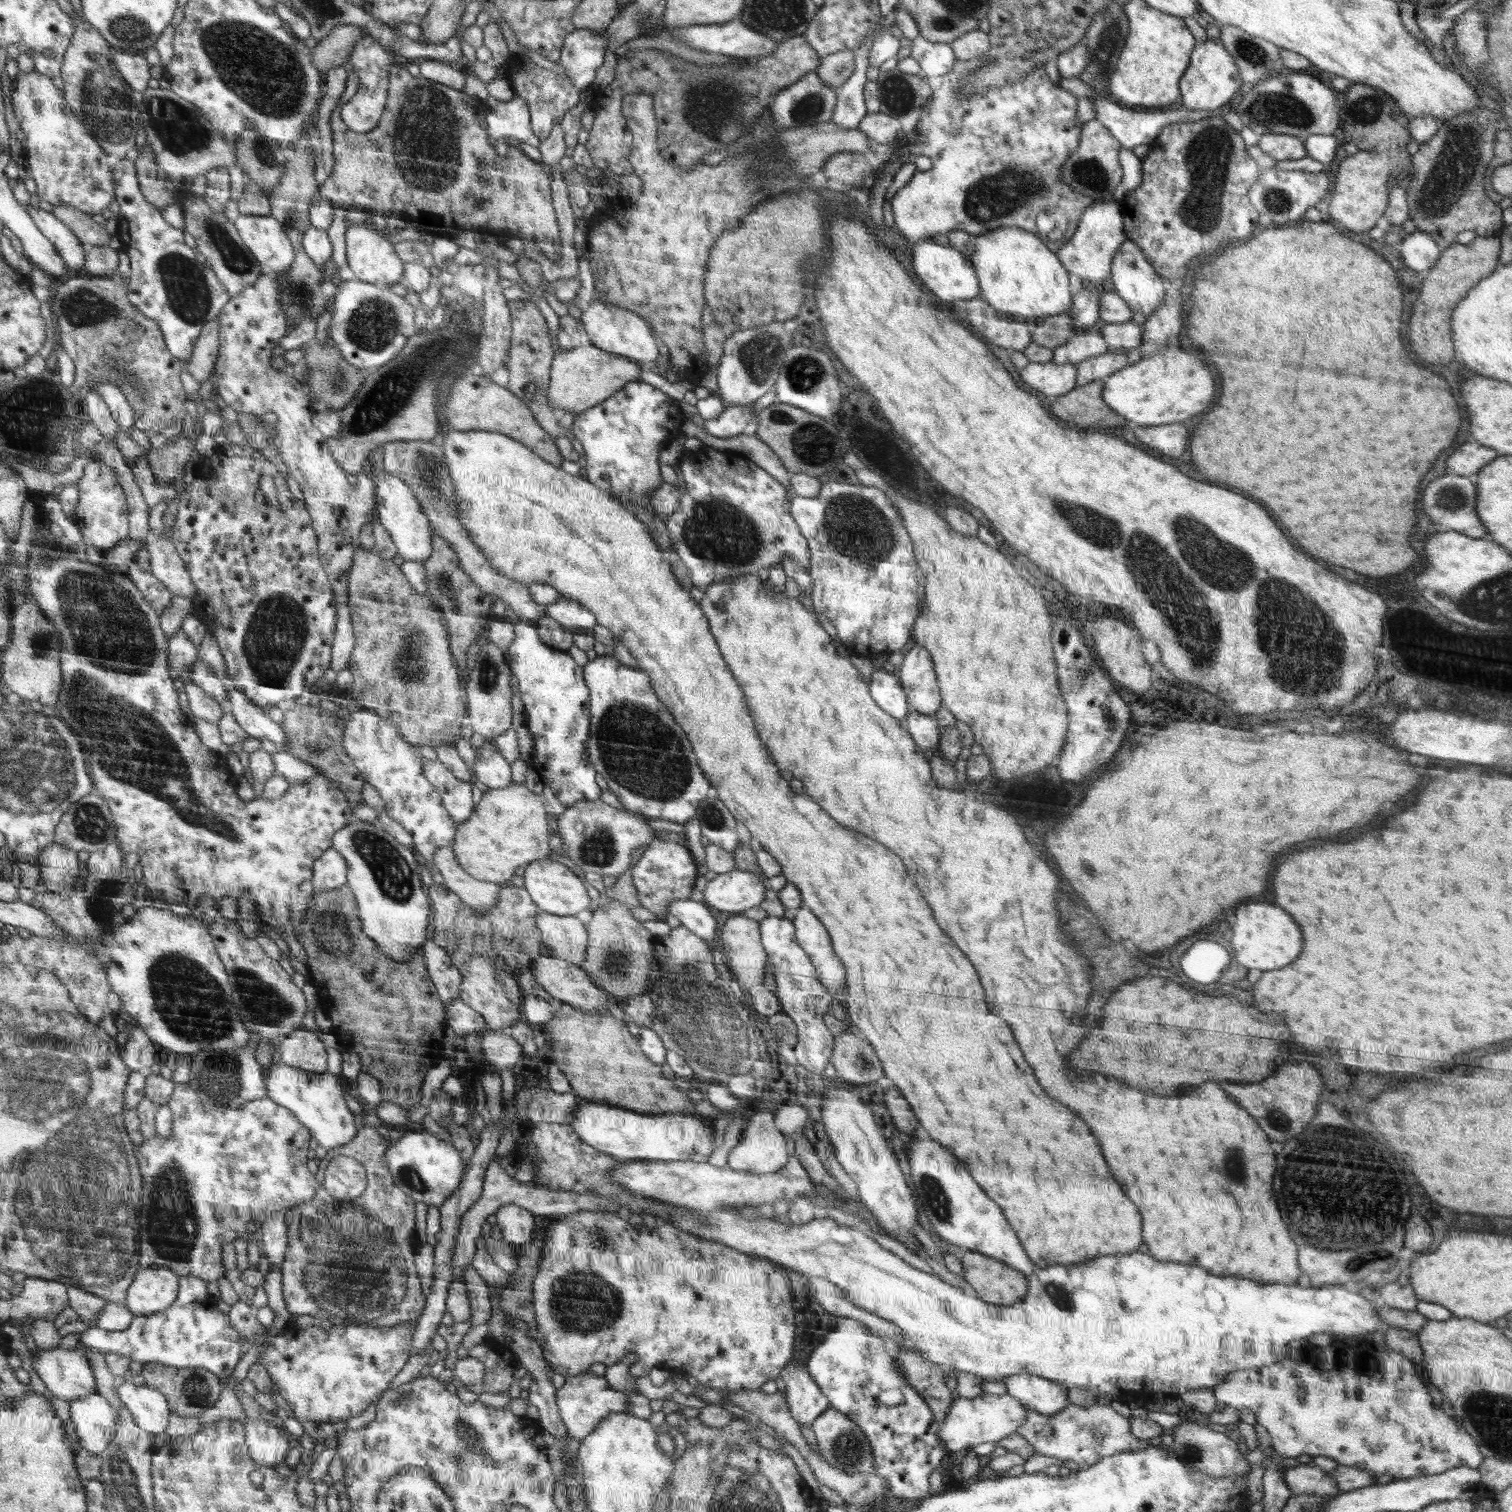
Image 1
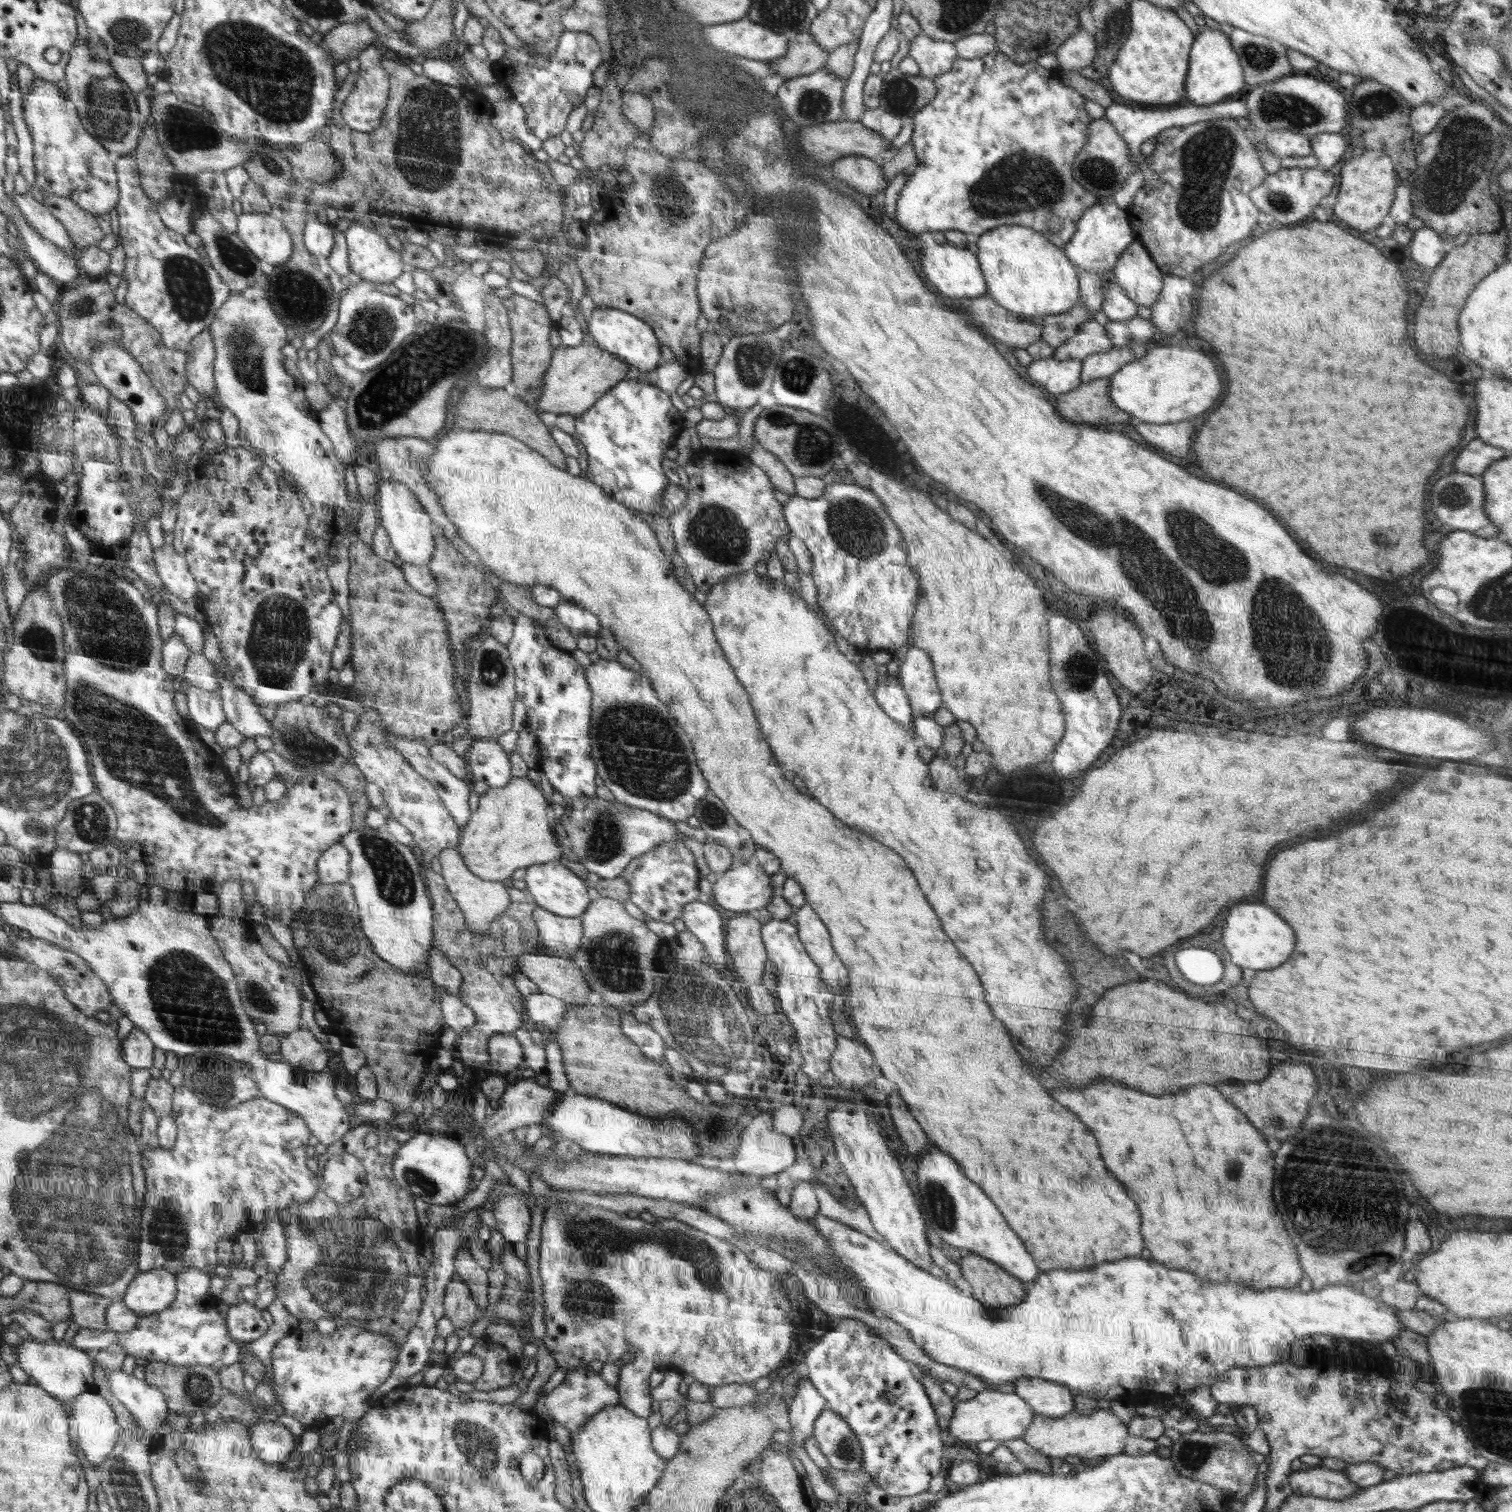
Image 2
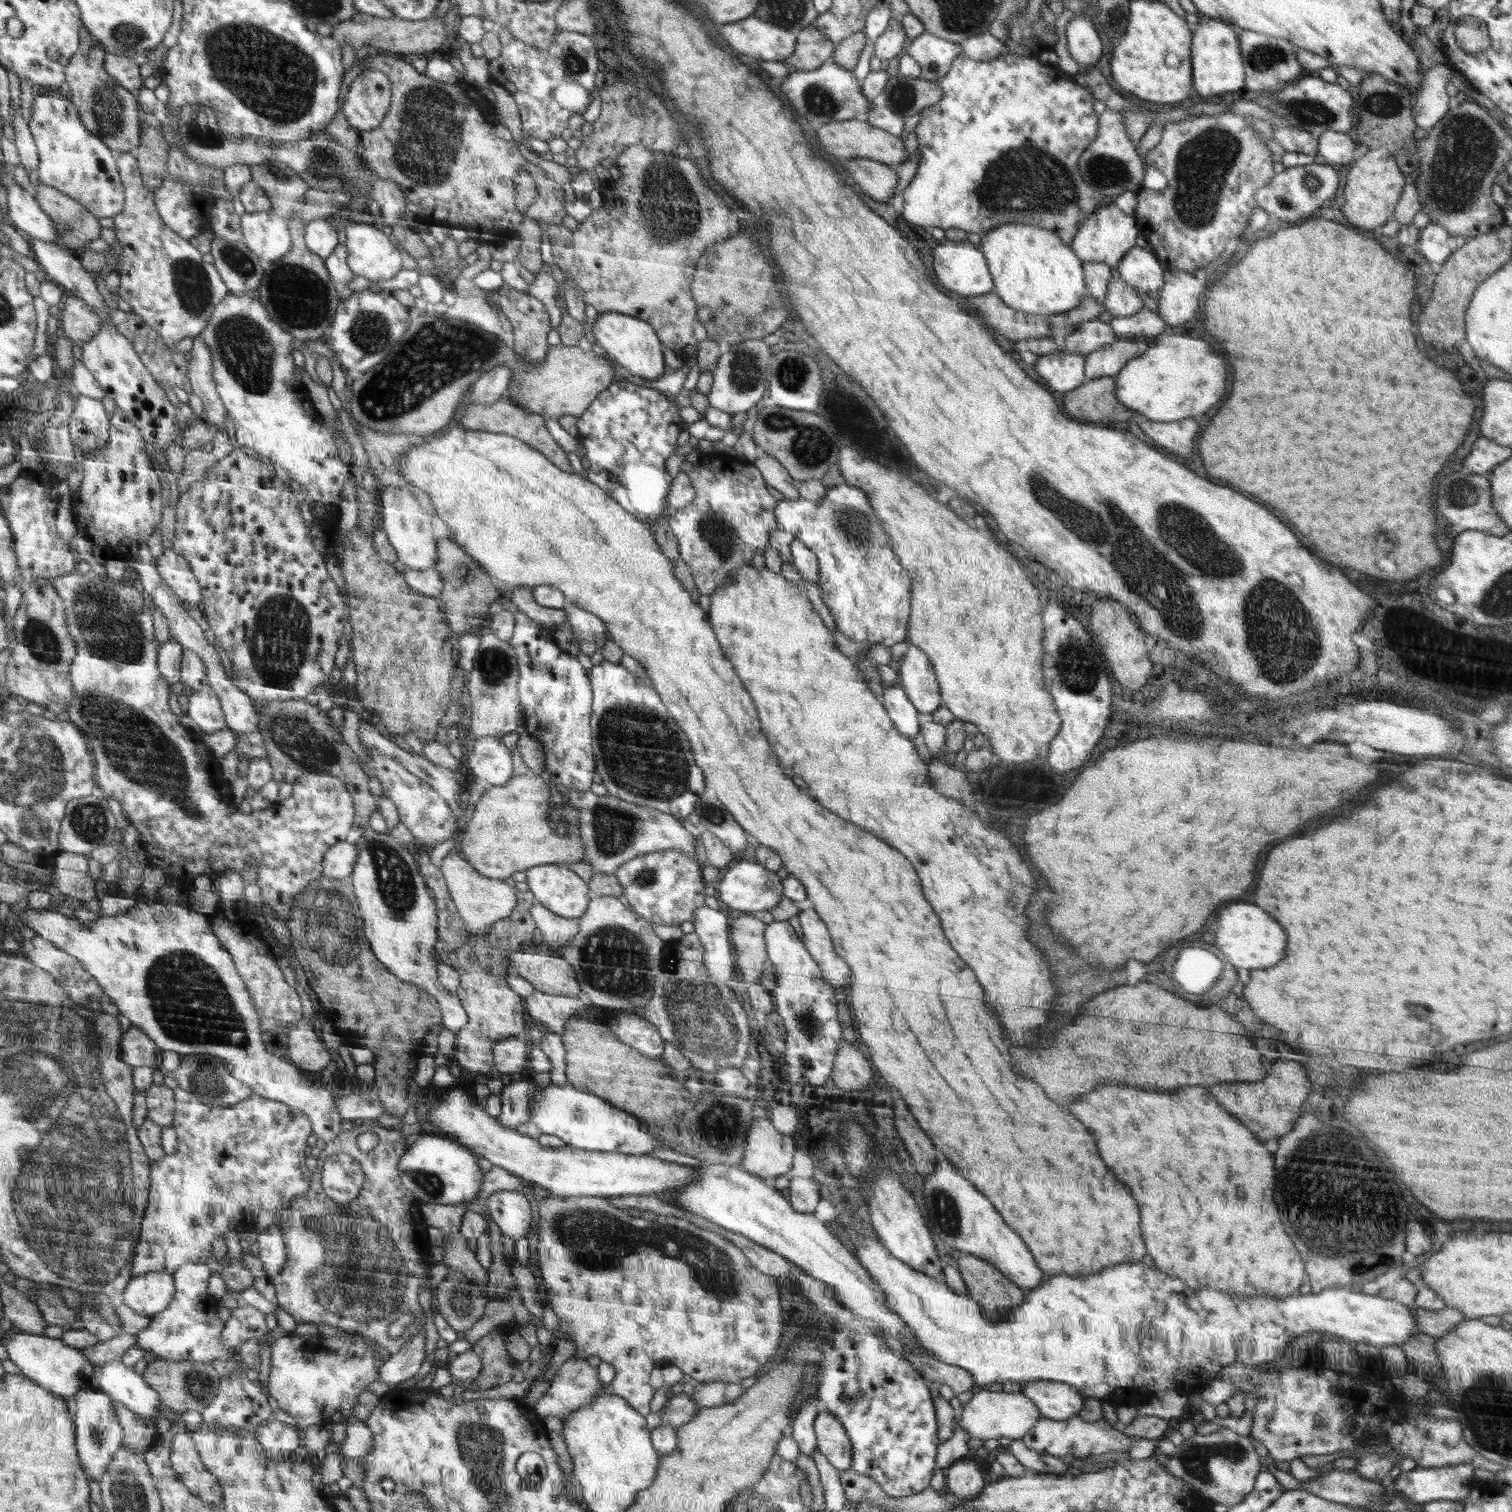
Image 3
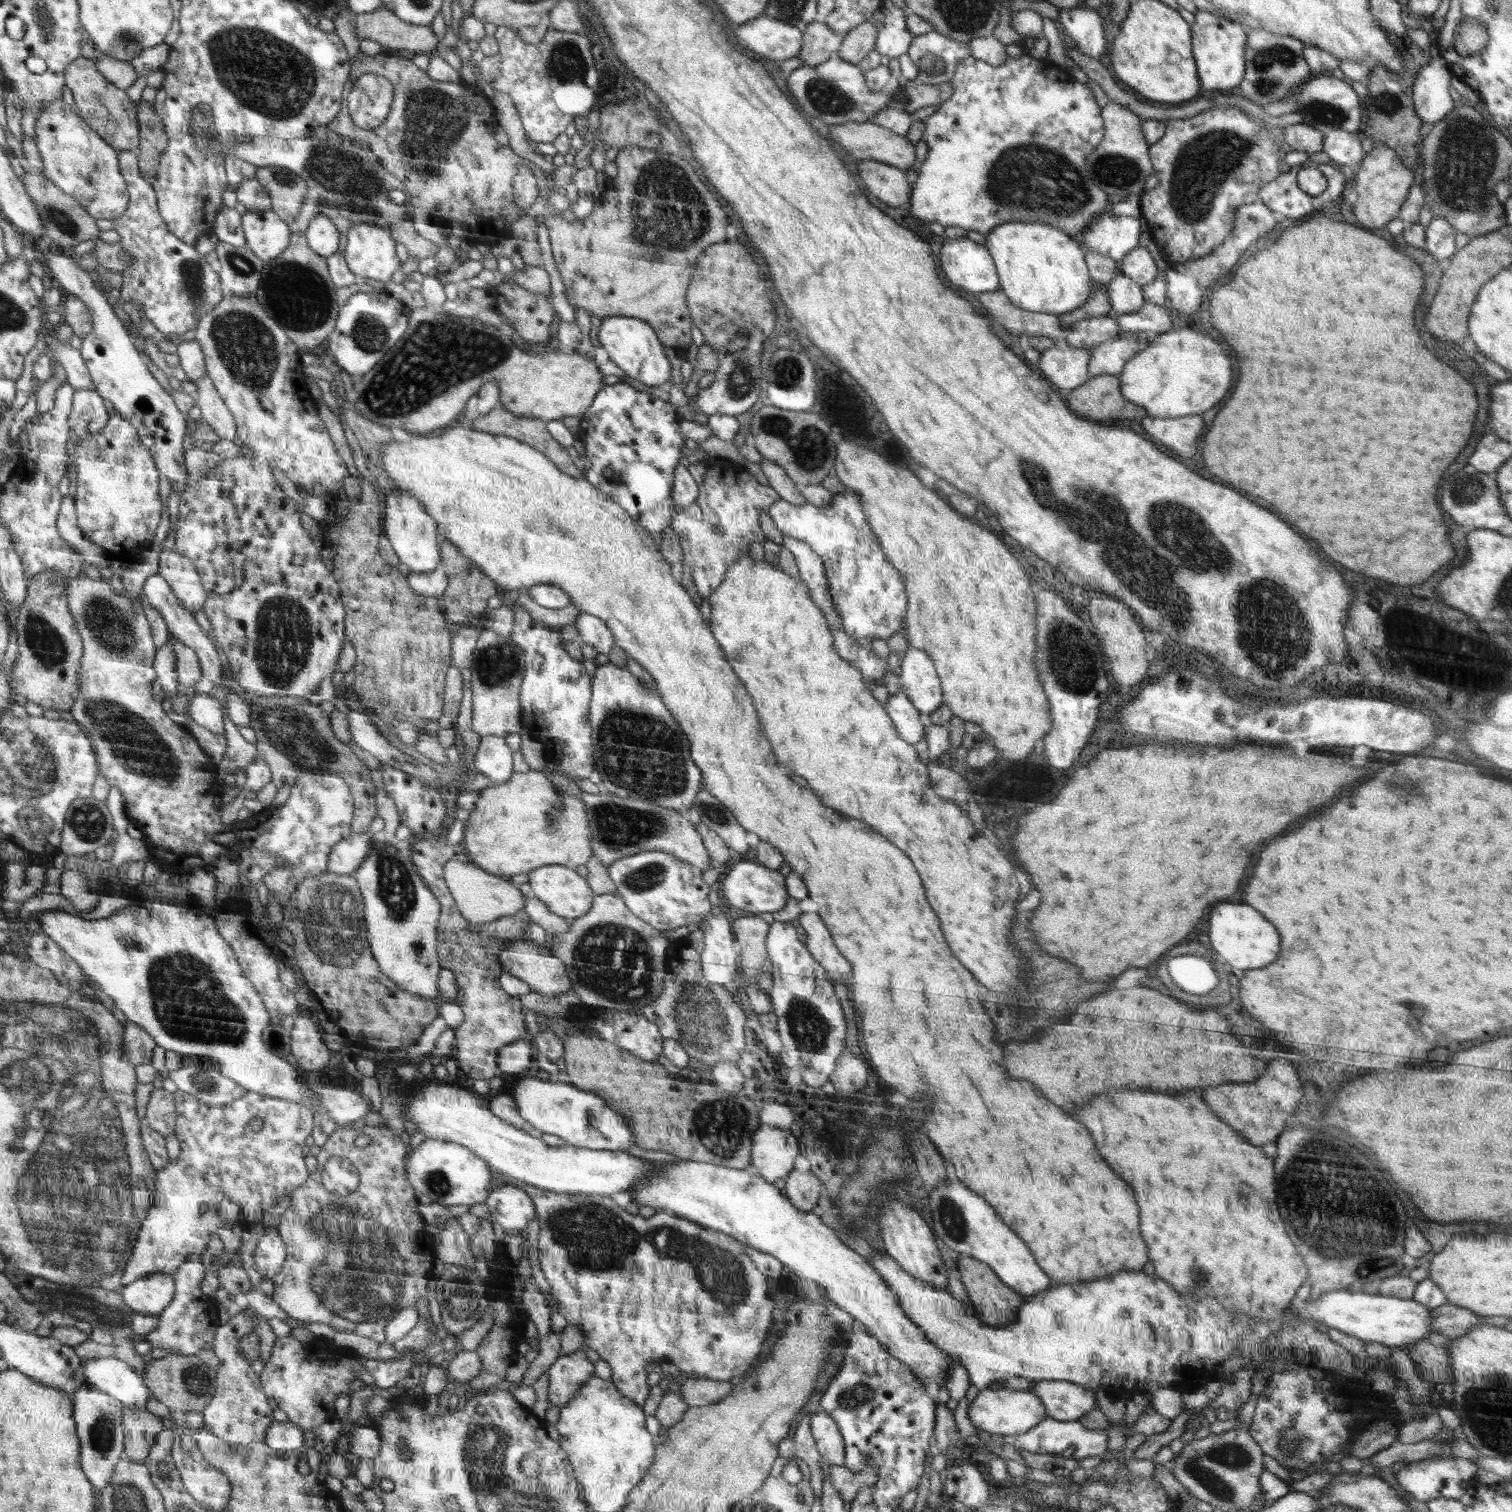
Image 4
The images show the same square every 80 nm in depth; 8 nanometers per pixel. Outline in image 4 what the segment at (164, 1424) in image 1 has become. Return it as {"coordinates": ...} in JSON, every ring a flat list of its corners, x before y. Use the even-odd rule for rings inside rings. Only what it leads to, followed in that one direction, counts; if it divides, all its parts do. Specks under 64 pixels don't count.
{"coordinates":[[114,1356,91,1358,86,1361,85,1367,91,1386,109,1392,126,1407,147,1410,153,1389,147,1384,145,1375,134,1365]]}

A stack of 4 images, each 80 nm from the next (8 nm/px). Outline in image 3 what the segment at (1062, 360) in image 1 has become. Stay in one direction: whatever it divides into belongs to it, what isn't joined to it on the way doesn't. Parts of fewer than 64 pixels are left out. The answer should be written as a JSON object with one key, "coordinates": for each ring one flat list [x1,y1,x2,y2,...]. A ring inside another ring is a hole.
{"coordinates":[[1099,318,1084,322,1069,334,1065,340,1063,352,1077,352,1078,354,1090,354,1101,348,1106,348,1117,341,1113,328]]}

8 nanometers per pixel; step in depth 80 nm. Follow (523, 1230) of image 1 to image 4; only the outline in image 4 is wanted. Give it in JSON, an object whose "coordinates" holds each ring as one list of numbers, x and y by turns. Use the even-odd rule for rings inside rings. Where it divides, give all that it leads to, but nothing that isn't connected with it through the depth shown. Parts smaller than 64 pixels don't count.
{"coordinates":[[522,1185,500,1186,484,1200,490,1214,508,1234,521,1235,522,1228,534,1218,535,1204]]}

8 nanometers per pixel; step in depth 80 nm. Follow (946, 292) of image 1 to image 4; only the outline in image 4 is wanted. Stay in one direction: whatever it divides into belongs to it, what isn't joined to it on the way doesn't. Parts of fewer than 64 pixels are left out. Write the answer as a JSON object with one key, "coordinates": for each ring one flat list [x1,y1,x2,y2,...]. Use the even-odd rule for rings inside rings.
{"coordinates":[[954,240,940,249,943,275,966,292,990,292,999,288,994,261,984,245,972,240]]}

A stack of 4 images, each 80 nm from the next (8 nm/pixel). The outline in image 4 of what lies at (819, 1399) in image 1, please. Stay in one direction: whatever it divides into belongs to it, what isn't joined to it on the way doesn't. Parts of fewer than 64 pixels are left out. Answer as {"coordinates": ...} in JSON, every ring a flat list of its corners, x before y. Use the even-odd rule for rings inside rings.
{"coordinates":[[803,1416,794,1432,793,1440,795,1445,795,1456,803,1464,809,1466,811,1487,813,1488,814,1496,817,1496,822,1494,823,1489,823,1474,820,1462,824,1460,824,1458,818,1452,810,1423,811,1416]]}

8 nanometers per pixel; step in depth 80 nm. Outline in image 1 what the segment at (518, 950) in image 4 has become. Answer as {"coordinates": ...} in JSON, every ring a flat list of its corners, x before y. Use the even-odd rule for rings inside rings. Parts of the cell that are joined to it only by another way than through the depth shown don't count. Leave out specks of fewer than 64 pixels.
{"coordinates":[[541,955,530,964,530,969,533,970,535,981,543,986,543,989,554,998,564,1001,566,1004,580,1008,584,1012,607,1012,613,1011,616,1004,611,998,608,998,607,1003,602,1004,600,994,602,988,595,984,585,969,579,965,572,964,570,961,560,958]]}

